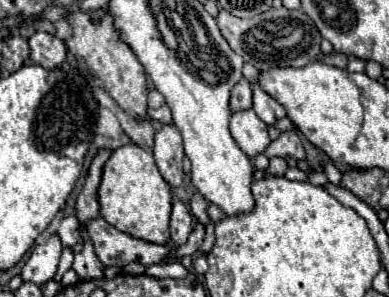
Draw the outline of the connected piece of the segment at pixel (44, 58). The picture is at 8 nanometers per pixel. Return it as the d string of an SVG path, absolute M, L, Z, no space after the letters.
M34 32L28 38L28 46L30 46L30 60L48 70L62 66L62 62L66 60L66 46L54 34Z

